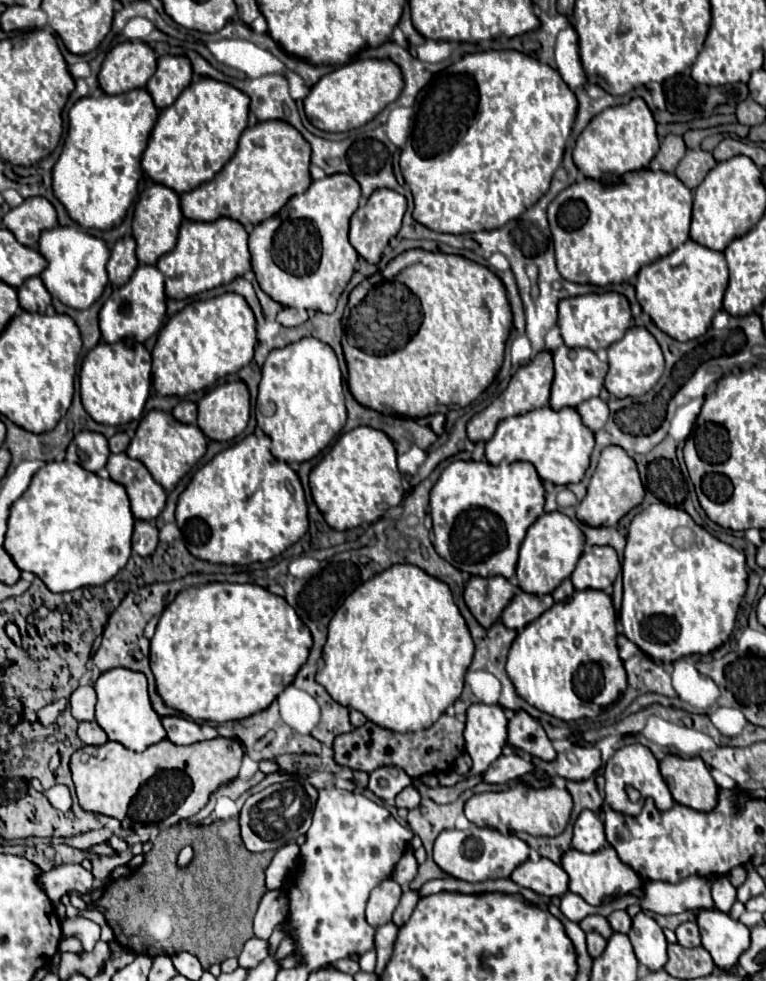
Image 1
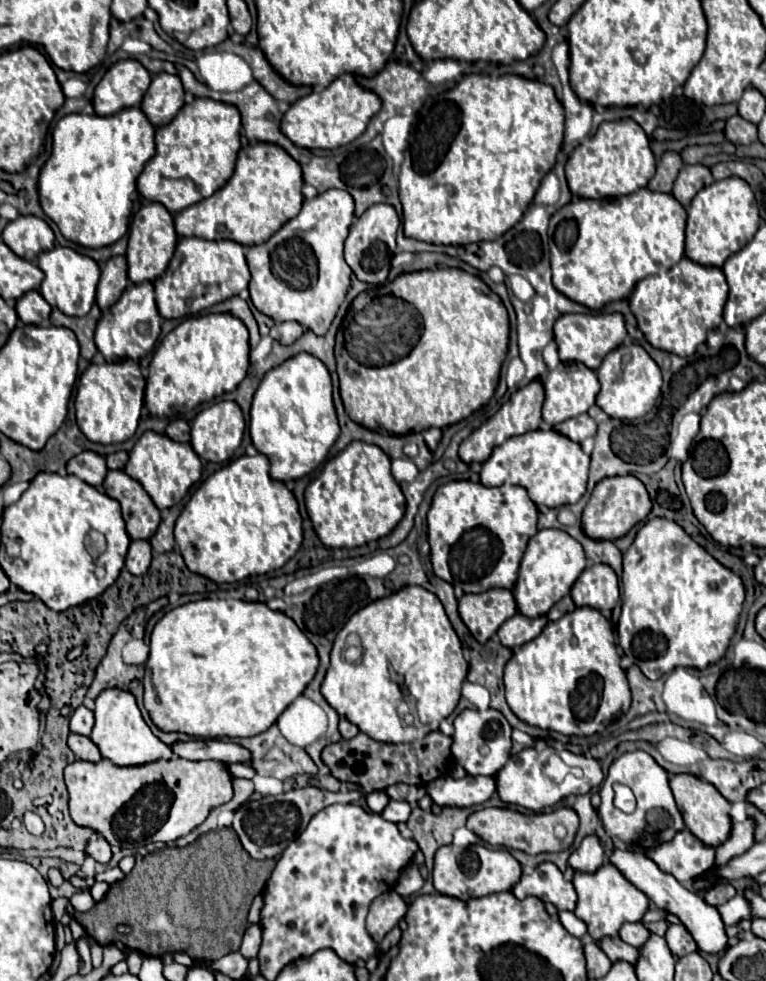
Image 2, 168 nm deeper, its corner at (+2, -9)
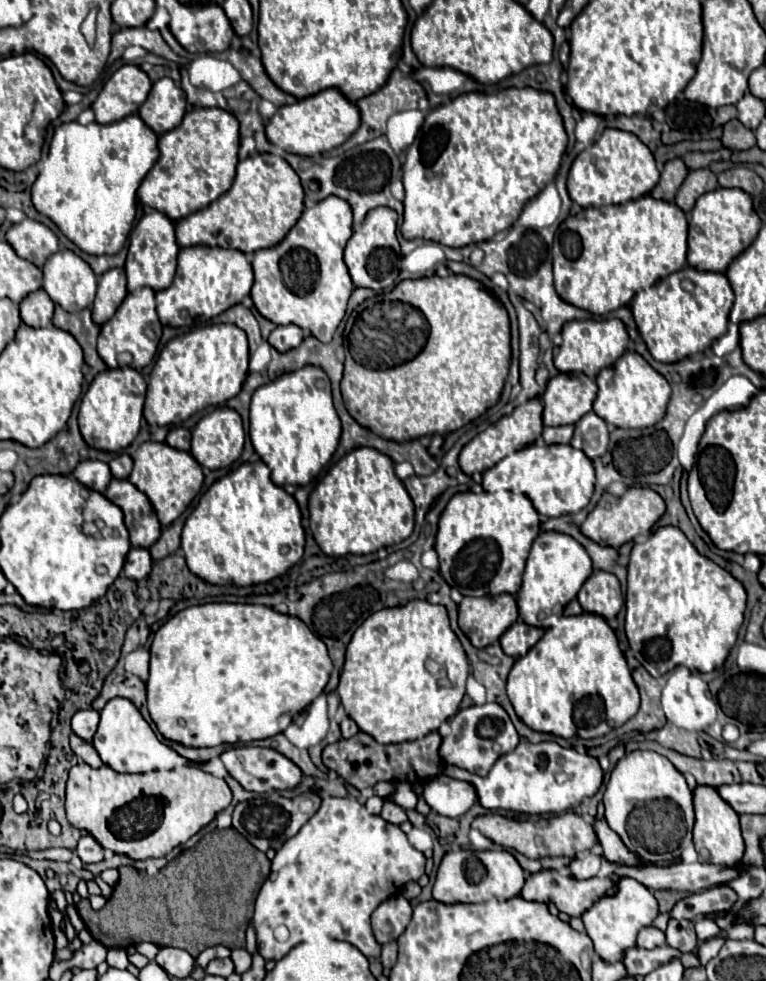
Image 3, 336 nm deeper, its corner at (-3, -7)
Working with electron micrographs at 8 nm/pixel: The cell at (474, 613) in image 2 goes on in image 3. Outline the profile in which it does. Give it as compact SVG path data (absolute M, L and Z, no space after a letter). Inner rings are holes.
M498 594L498 596L482 596L482 598L472 598L472 596L466 596L462 602L460 602L460 628L462 632L470 638L470 642L478 648L484 648L492 642L496 642L508 626L512 626L514 622L518 620L518 606L516 606L516 600L512 594Z

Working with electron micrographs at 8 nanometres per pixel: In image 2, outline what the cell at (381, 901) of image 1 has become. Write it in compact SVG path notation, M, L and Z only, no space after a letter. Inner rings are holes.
M395 890L377 896L367 914L367 930L371 938L379 944L385 938L385 934L399 924L405 912L407 912L407 904Z

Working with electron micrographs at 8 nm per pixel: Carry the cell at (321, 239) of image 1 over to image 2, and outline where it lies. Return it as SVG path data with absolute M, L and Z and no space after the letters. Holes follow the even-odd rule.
M327 190L313 200L305 200L301 212L291 218L267 242L247 248L247 264L251 270L251 302L277 324L295 320L325 336L337 308L345 300L351 268L343 258L343 242L353 220L353 198L345 190Z

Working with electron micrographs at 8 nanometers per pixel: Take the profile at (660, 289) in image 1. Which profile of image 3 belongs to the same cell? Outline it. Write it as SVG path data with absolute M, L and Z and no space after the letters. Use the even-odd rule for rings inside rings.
M686 266L638 292L632 300L632 314L650 354L660 362L678 362L678 358L706 350L716 338L726 332L732 302L734 292L726 274L704 272ZM682 278L690 278L694 282L692 292L682 290Z

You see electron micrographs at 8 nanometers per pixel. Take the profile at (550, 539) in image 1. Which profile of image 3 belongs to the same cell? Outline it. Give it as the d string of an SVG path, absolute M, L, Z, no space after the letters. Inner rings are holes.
M540 532L532 544L522 588L516 594L520 618L530 626L550 628L560 616L564 606L576 598L584 580L592 574L592 562L584 546L562 532Z

